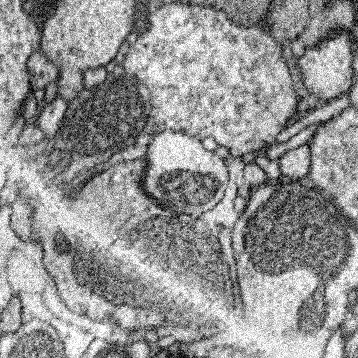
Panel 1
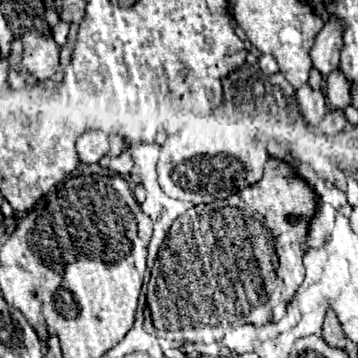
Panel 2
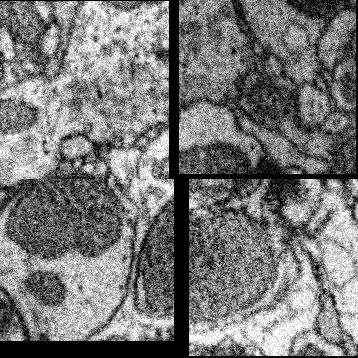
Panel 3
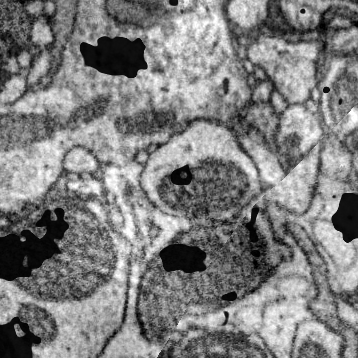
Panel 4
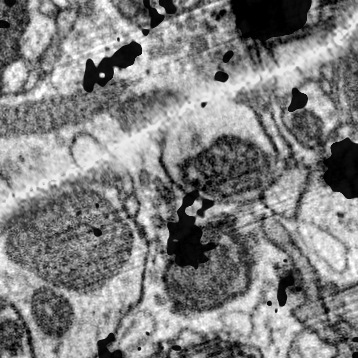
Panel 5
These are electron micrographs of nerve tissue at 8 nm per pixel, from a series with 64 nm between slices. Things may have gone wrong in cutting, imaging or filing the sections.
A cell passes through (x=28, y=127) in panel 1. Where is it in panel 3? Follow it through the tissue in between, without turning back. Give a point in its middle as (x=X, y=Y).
(x=338, y=122)

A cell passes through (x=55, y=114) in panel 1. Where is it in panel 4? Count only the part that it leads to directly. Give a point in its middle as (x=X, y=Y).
(x=300, y=131)

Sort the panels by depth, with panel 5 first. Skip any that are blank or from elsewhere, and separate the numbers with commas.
5, 4, 3, 2, 1

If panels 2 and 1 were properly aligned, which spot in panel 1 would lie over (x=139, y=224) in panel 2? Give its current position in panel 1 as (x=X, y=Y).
(x=243, y=239)

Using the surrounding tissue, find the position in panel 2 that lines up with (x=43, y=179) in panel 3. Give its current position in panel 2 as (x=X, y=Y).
(x=56, y=197)

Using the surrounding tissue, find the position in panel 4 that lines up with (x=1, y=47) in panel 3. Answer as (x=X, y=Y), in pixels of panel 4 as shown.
(x=1, y=62)

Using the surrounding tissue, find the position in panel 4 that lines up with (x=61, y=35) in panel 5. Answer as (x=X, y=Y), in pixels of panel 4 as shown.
(x=57, y=45)

